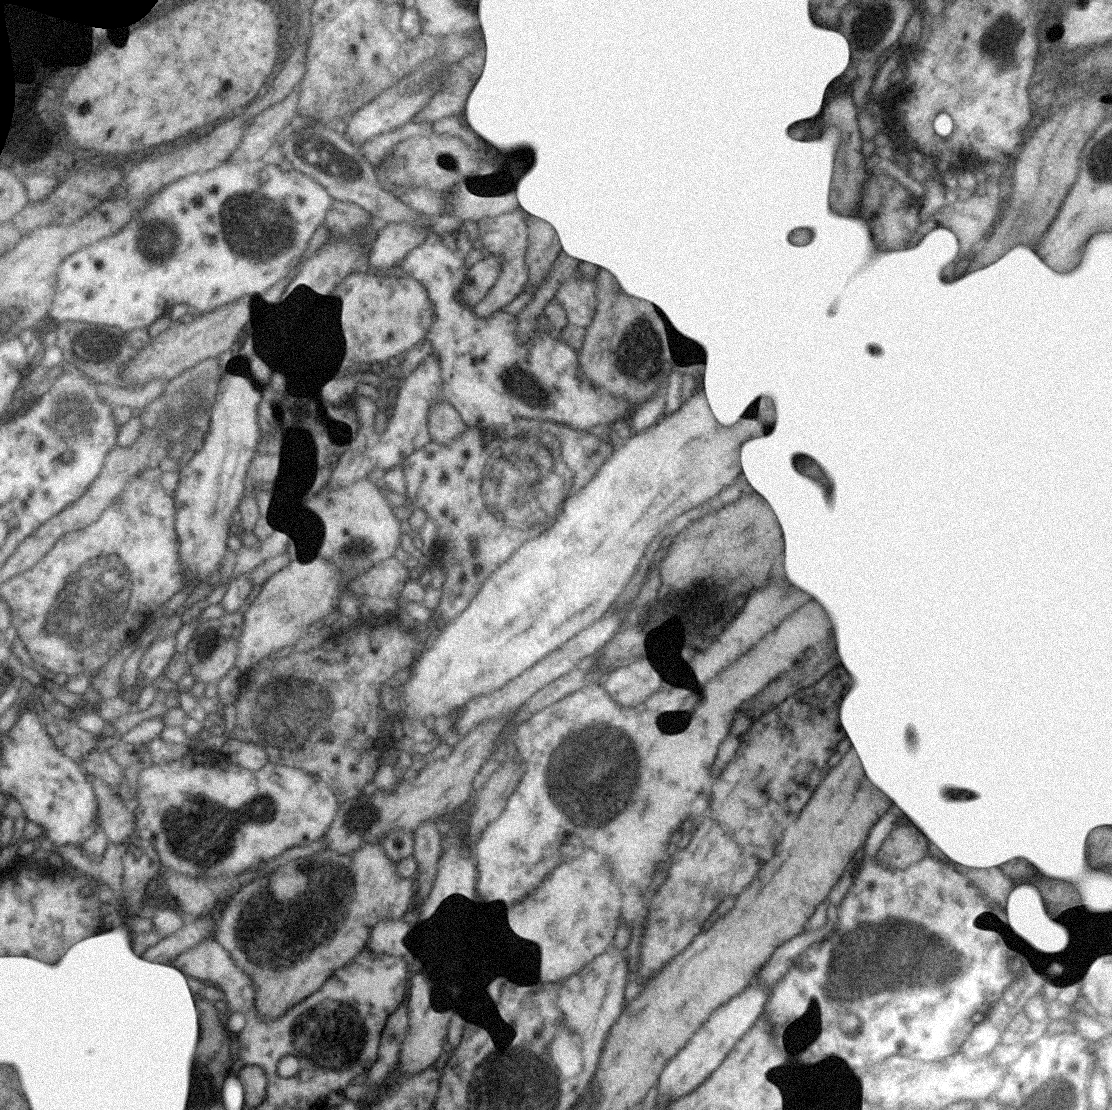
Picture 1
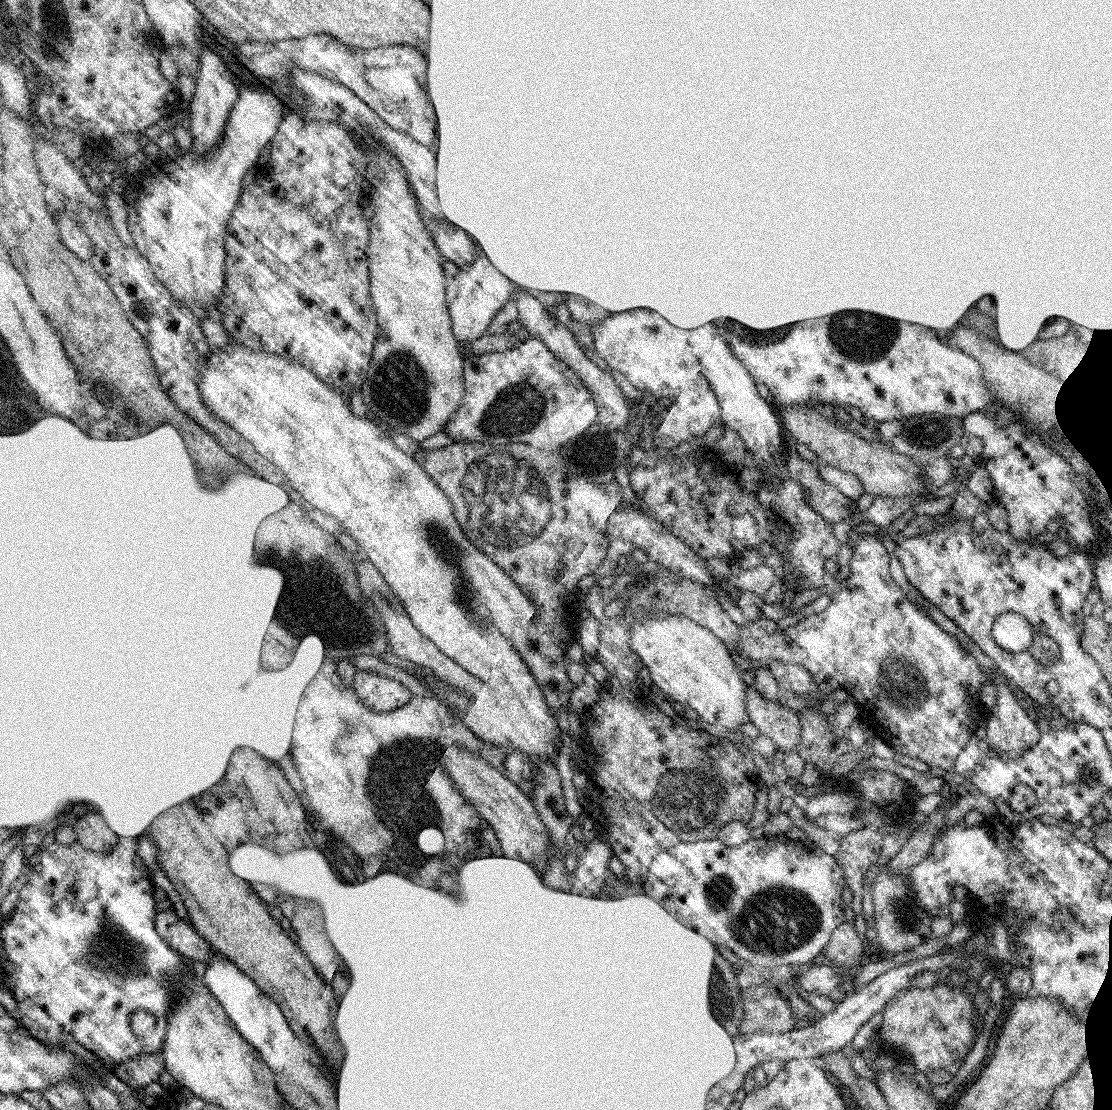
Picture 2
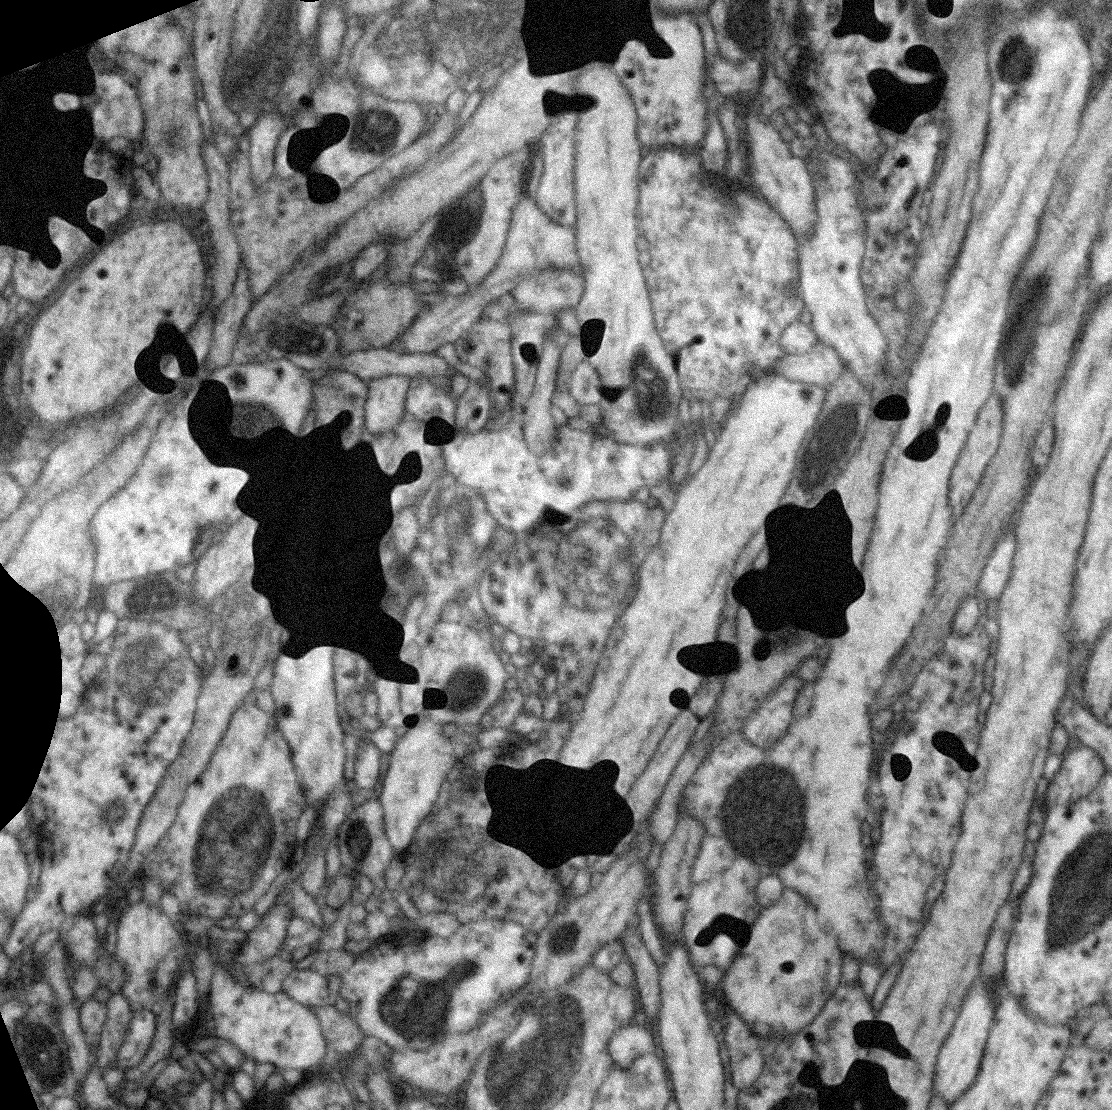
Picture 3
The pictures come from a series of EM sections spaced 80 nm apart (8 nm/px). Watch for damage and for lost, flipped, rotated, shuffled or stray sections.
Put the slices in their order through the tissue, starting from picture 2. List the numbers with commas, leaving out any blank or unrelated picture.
2, 1, 3

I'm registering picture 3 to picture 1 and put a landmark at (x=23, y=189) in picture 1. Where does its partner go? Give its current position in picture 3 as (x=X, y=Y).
(x=19, y=477)

